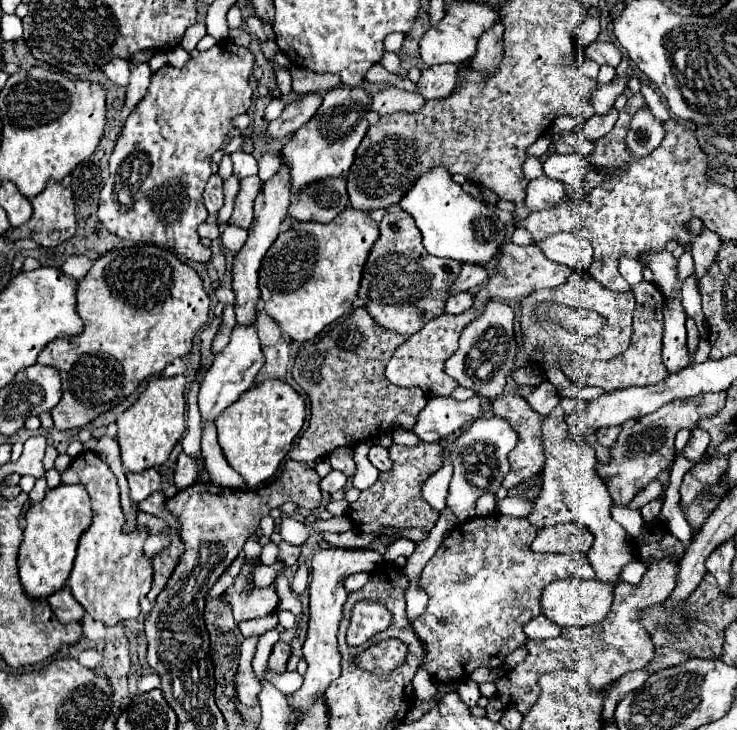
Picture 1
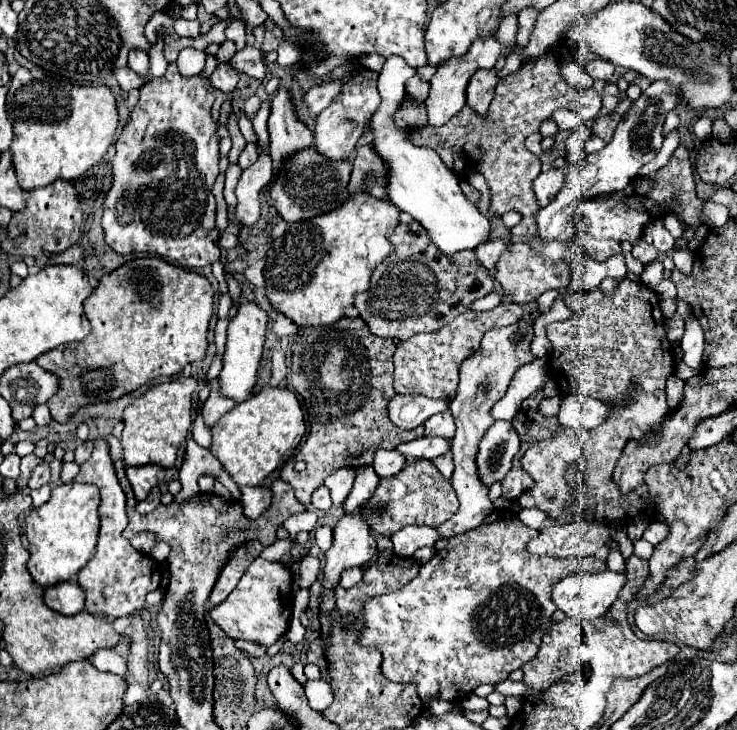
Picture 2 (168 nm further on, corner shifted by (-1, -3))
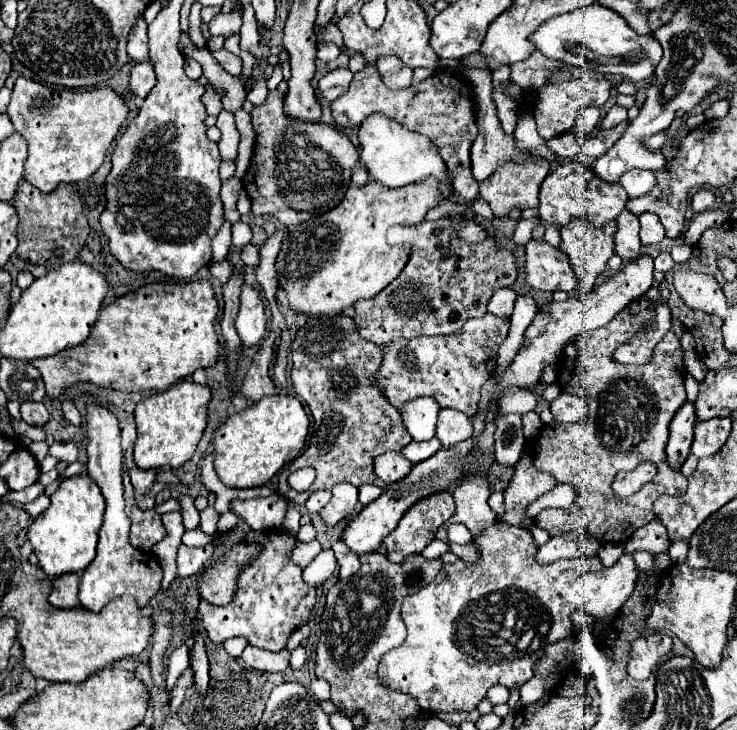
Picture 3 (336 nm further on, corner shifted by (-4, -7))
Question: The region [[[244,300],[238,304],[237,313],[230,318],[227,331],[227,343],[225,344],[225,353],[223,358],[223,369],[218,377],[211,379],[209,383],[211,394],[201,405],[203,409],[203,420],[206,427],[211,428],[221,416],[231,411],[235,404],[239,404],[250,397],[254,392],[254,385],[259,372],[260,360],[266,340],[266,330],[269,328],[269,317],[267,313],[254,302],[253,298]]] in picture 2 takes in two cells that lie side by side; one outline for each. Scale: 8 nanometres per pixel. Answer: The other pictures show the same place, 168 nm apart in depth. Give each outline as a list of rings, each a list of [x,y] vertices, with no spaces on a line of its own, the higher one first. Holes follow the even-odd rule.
[[[253,298],[244,300],[238,304],[237,313],[230,318],[227,331],[227,343],[223,358],[223,369],[218,377],[222,382],[222,395],[233,399],[239,404],[250,397],[254,392],[254,385],[259,372],[260,360],[266,340],[266,330],[269,328],[269,317],[267,313],[254,302]]]
[[[219,377],[211,379],[209,387],[211,394],[201,407],[203,409],[204,424],[206,427],[211,428],[221,419],[221,416],[226,415],[228,411],[231,411],[235,407],[236,402],[222,395],[222,382],[220,382]]]

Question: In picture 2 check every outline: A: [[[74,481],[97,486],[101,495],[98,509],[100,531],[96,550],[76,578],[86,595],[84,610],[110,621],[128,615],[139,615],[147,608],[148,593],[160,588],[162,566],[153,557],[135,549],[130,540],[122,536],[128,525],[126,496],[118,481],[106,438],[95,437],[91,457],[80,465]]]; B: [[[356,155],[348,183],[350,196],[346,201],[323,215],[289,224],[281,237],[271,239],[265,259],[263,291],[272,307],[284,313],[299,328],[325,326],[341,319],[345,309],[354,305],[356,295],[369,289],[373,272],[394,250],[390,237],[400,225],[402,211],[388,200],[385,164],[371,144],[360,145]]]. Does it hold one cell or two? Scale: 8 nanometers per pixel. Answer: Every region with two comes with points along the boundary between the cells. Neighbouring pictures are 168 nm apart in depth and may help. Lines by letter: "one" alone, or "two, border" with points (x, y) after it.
A: one
B: two, border (350, 196), (356, 192), (365, 191), (379, 198), (387, 199)

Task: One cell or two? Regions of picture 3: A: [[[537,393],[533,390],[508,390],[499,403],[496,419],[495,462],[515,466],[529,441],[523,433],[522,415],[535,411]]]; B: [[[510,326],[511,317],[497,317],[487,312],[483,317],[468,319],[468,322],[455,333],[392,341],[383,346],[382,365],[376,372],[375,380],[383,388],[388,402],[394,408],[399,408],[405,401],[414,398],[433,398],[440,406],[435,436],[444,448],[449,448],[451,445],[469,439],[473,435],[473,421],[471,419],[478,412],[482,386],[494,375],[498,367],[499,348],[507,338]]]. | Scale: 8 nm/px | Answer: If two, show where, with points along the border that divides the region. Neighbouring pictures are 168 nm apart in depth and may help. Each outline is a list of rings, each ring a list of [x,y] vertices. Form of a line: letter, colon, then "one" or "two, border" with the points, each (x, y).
A: one
B: two, border (440, 408), (454, 408), (464, 412), (471, 418)

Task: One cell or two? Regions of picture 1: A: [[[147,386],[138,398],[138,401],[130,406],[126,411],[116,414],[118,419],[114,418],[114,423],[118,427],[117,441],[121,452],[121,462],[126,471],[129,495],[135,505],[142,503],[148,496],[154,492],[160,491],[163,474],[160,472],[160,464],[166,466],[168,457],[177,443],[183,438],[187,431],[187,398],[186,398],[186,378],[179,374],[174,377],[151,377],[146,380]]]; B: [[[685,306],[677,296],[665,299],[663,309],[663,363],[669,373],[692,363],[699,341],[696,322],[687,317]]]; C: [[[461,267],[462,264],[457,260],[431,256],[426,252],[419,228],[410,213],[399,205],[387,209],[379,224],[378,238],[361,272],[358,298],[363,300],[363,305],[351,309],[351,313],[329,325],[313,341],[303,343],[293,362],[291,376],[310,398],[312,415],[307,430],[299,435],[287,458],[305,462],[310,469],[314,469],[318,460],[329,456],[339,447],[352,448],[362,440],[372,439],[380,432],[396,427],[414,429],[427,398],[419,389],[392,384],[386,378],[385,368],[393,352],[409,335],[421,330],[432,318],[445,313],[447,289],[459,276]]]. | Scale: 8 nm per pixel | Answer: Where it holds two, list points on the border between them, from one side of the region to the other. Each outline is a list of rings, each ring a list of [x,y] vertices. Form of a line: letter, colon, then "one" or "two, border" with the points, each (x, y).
A: two, border (158, 468), (152, 466), (138, 472), (126, 472)
B: two, border (687, 317), (684, 322), (686, 347), (691, 359)
C: two, border (363, 304), (368, 314), (377, 323), (383, 327), (388, 327), (408, 335)

